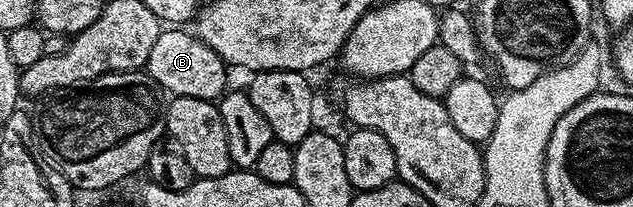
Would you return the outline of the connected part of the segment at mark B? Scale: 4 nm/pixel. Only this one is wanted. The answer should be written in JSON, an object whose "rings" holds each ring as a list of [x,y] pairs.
{"rings":[[[162,28],[159,39],[155,39],[155,47],[151,47],[145,69],[166,94],[216,102],[227,92],[227,64],[207,43],[201,41],[195,32],[185,29],[188,28]]]}

